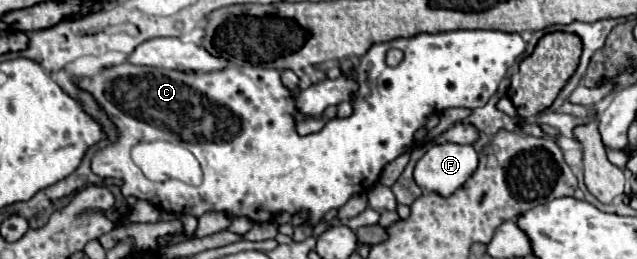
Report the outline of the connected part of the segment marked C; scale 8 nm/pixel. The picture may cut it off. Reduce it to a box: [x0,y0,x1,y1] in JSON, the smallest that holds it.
[80,30,526,224]

